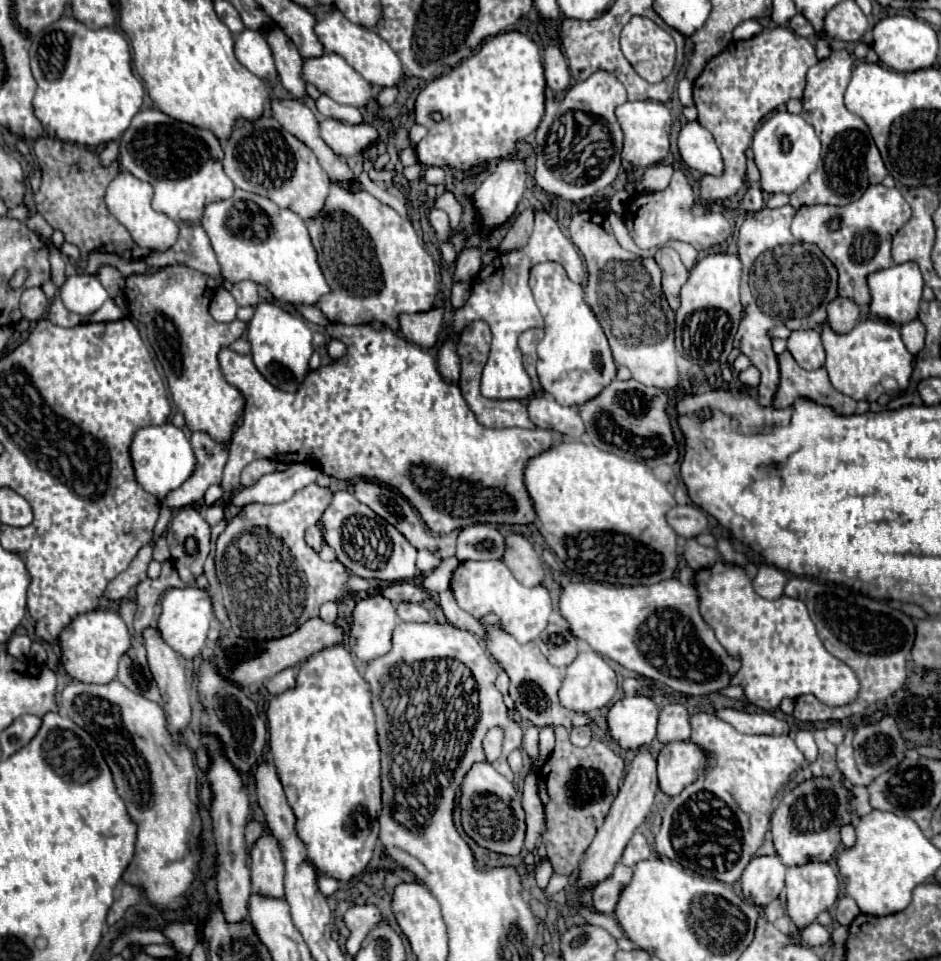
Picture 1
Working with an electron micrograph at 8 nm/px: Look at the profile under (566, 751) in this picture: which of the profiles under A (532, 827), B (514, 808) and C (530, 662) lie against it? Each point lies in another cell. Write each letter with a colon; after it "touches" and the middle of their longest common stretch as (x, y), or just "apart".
A: touches (543, 807)
B: apart
C: touches (562, 726)

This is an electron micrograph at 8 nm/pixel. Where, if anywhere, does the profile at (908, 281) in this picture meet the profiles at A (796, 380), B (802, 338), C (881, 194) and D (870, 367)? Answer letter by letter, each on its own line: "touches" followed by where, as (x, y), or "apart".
A: apart
B: apart
C: touches (867, 283)
D: touches (884, 319)

